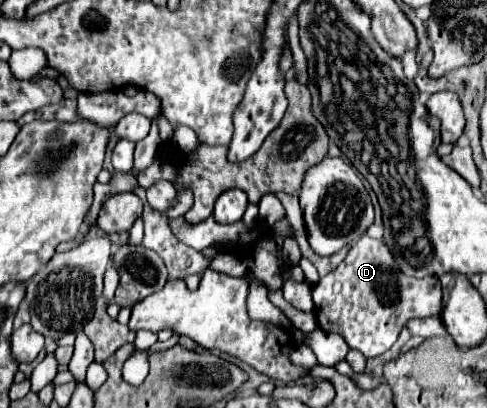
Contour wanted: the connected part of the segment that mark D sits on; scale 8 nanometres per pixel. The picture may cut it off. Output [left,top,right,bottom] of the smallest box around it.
[311,235,443,357]

